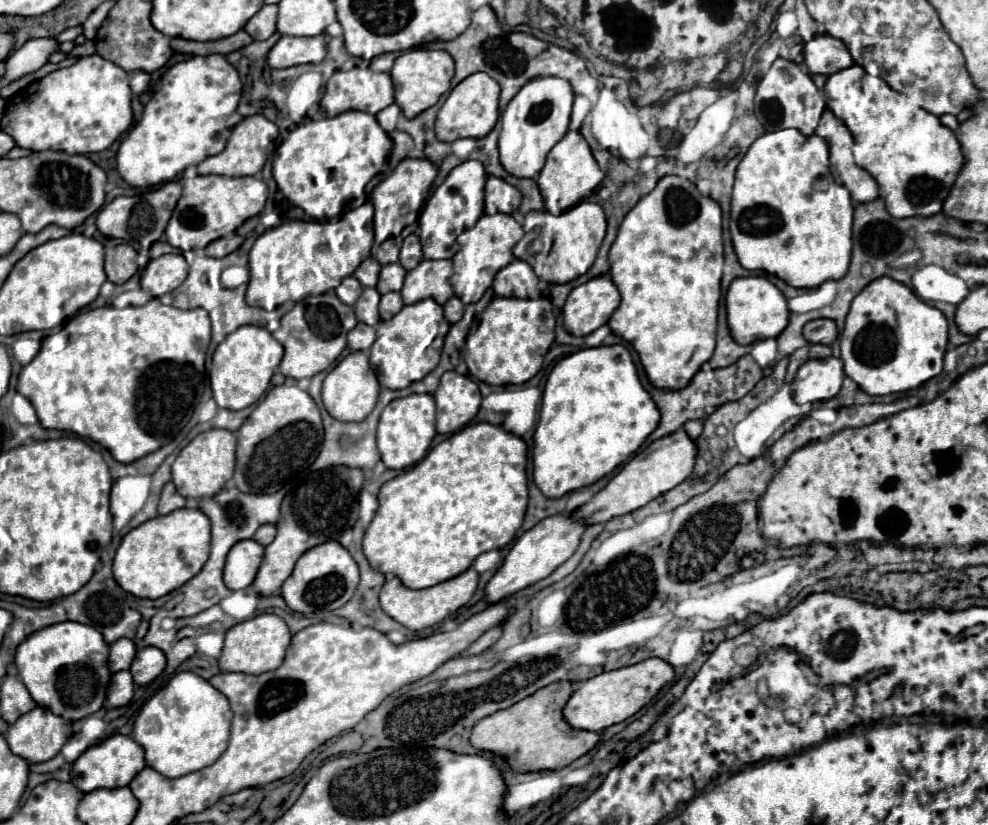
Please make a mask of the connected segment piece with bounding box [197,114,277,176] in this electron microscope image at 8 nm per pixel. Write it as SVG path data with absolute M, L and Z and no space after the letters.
M253 114L243 118L229 134L227 146L223 152L205 158L199 166L197 166L197 174L225 174L225 176L255 176L265 160L267 160L267 148L271 144L271 140L277 134L277 126L267 120L263 114Z

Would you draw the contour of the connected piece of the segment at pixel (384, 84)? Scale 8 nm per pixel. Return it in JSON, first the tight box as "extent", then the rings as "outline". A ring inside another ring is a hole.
{"extent":[321,68,393,116],"outline":[[[351,68],[347,72],[335,72],[325,86],[325,94],[321,98],[321,108],[327,116],[337,116],[347,110],[361,110],[367,114],[377,114],[379,110],[393,104],[393,82],[385,72],[373,72],[371,68]]]}

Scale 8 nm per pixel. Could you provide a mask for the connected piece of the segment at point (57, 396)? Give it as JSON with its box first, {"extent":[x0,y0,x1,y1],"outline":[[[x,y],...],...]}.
{"extent":[17,298,211,464],"outline":[[[153,298],[145,306],[127,306],[127,308],[121,308],[121,310],[113,308],[113,306],[103,306],[103,308],[87,310],[87,312],[81,312],[75,318],[71,318],[57,334],[51,334],[49,338],[43,340],[39,354],[31,360],[31,364],[27,364],[21,370],[17,390],[25,398],[29,398],[29,402],[35,406],[39,422],[41,422],[43,428],[65,430],[65,432],[73,432],[77,436],[91,438],[93,442],[107,448],[117,462],[129,464],[131,460],[139,460],[143,456],[159,450],[161,446],[169,444],[181,432],[181,428],[189,422],[189,418],[193,414],[193,410],[189,410],[189,408],[193,408],[197,404],[199,388],[205,382],[205,352],[207,352],[209,340],[211,340],[211,322],[209,322],[209,314],[203,308],[179,310],[175,306],[165,306],[157,298]]]}

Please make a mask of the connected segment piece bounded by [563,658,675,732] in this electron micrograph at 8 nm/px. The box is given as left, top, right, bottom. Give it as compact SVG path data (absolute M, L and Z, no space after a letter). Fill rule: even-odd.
M649 658L639 664L603 672L595 678L589 678L585 682L575 684L575 692L571 694L567 706L563 708L563 714L567 722L573 728L581 730L591 730L591 732L603 732L605 728L619 724L633 714L637 714L643 706L647 706L655 694L669 682L675 680L675 670L669 662L661 658Z

